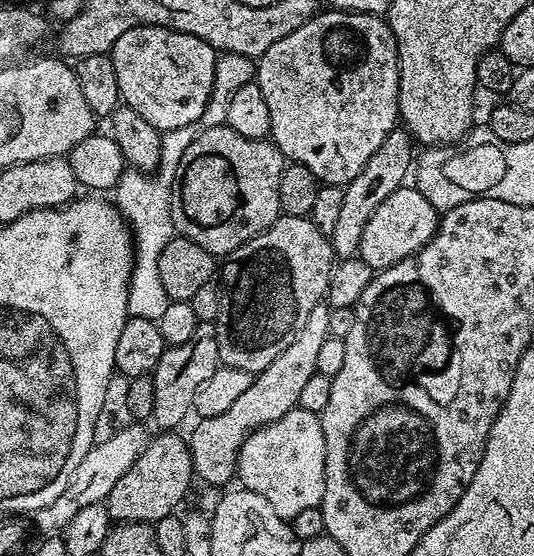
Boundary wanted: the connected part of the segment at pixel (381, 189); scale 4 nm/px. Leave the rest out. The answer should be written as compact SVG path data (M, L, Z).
M400 127L393 129L390 135L386 135L382 147L378 147L378 151L370 155L370 163L366 163L366 167L358 171L355 179L343 186L342 208L338 214L338 223L334 223L334 231L330 235L332 251L337 258L359 254L362 227L366 227L366 222L378 203L382 203L382 199L390 199L390 195L394 195L394 191L398 191L407 182L404 181L407 177L409 180L410 170L414 165L412 145L414 146L414 138L411 133Z

